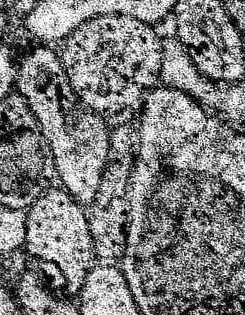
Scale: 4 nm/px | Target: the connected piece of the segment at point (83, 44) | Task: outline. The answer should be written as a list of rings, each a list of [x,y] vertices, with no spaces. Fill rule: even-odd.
[[[99,16],[68,36],[62,45],[61,55],[67,77],[80,104],[91,112],[98,112],[104,118],[112,118],[118,112],[127,112],[130,108],[138,109],[147,93],[160,83],[163,74],[164,41],[159,40],[155,32],[158,31],[152,25],[137,22],[137,18]]]

